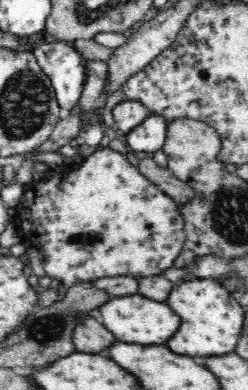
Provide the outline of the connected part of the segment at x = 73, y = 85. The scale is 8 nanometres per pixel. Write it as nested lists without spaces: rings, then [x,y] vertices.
[[[56,41],[33,49],[37,63],[51,77],[59,106],[68,113],[79,104],[87,85],[91,60],[70,41]]]

